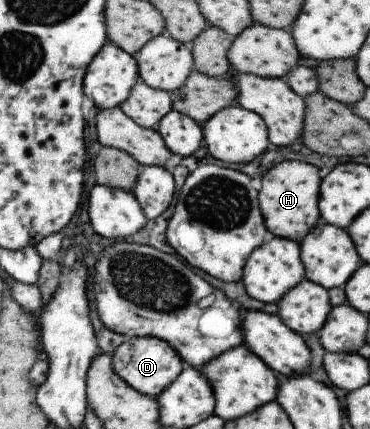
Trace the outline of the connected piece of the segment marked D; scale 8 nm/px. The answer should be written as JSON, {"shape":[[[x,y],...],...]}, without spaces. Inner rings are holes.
{"shape":[[[150,336],[130,338],[120,345],[113,353],[113,366],[115,372],[134,386],[134,389],[152,398],[157,398],[181,376],[186,369],[186,362],[169,342]]]}

